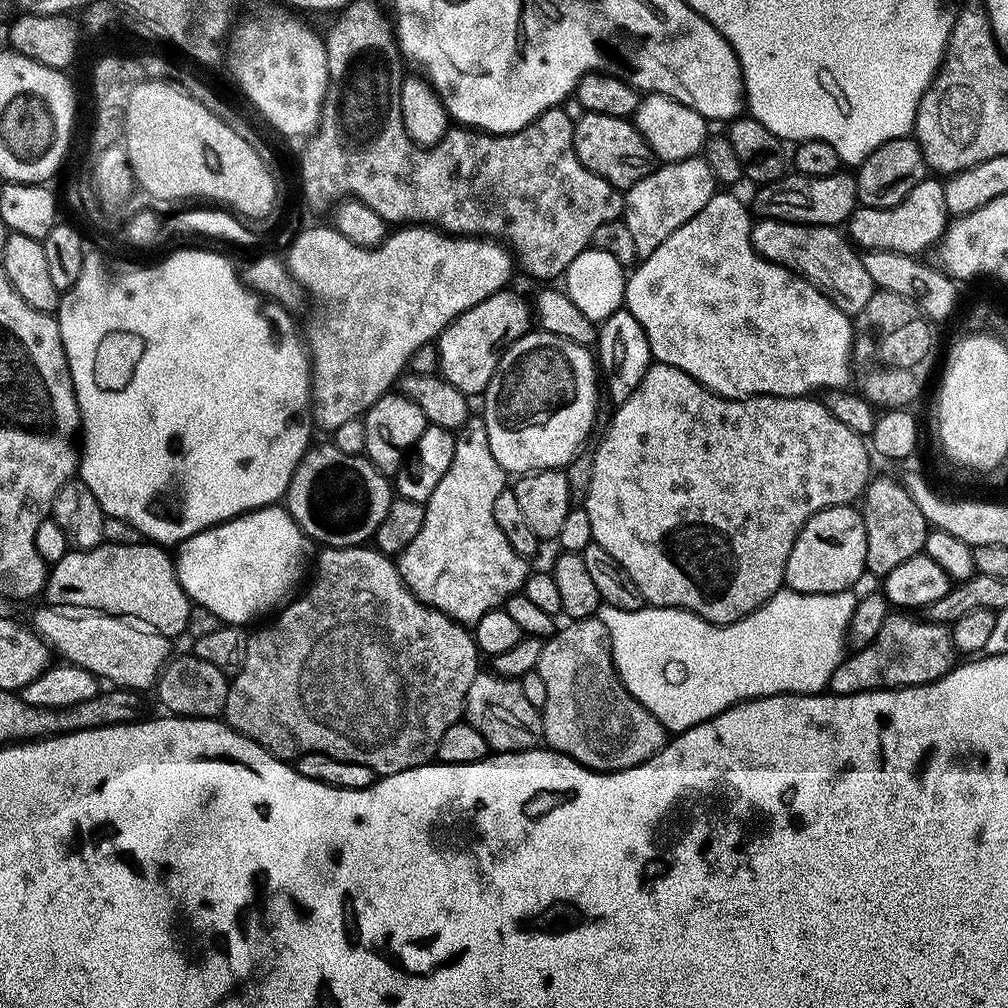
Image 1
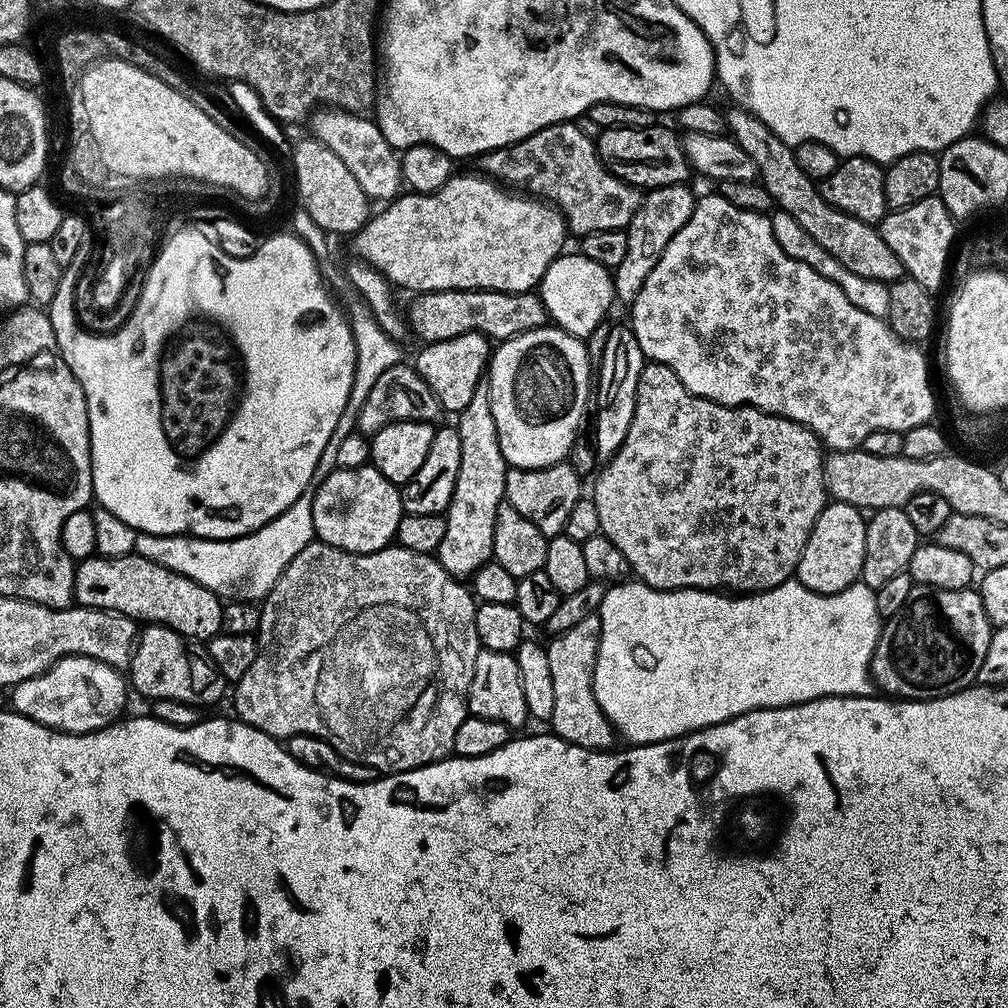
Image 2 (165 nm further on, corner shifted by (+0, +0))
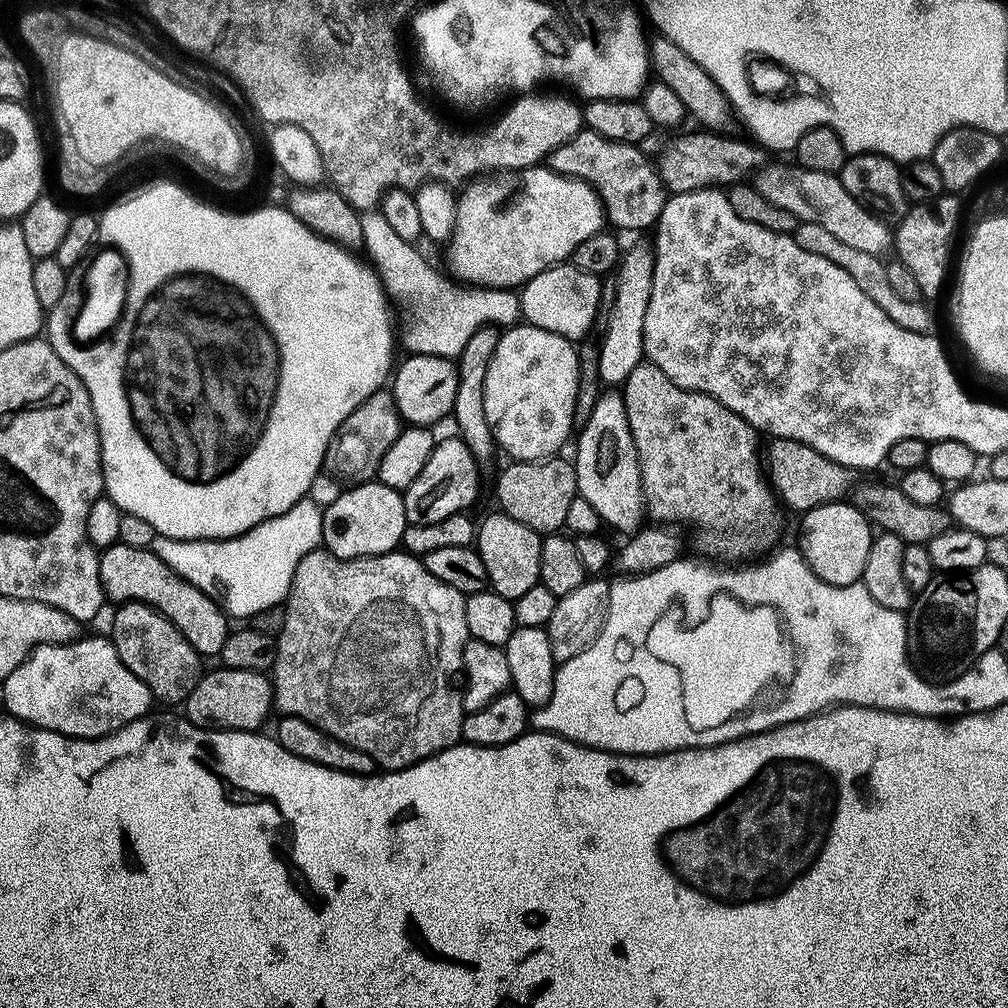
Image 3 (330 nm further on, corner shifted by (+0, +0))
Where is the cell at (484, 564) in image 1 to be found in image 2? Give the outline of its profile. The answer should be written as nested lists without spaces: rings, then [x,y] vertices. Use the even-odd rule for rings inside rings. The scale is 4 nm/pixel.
[[[481,382],[477,386],[470,402],[458,413],[457,420],[460,421],[455,421],[454,427],[462,442],[462,463],[458,466],[458,482],[454,482],[454,494],[448,504],[448,529],[446,538],[440,543],[438,559],[452,576],[468,578],[492,560],[494,522],[498,506],[505,503],[504,487],[510,465],[505,462],[498,442],[498,426],[494,426],[487,383]]]

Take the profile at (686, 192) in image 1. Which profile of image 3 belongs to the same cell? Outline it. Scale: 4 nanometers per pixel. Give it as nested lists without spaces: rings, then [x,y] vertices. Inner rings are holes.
[[[636,244],[620,257],[614,273],[616,297],[614,310],[610,314],[608,331],[600,341],[600,379],[605,385],[620,386],[624,379],[645,359],[644,327],[646,326],[646,306],[650,306],[650,290],[654,286],[655,251],[644,244]]]

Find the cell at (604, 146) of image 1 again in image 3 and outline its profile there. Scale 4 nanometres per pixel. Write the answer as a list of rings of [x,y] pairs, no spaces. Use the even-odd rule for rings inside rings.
[[[716,130],[695,131],[670,141],[660,152],[660,177],[669,193],[693,192],[699,188],[723,189],[747,181],[769,163],[769,153],[751,139],[735,140]]]

